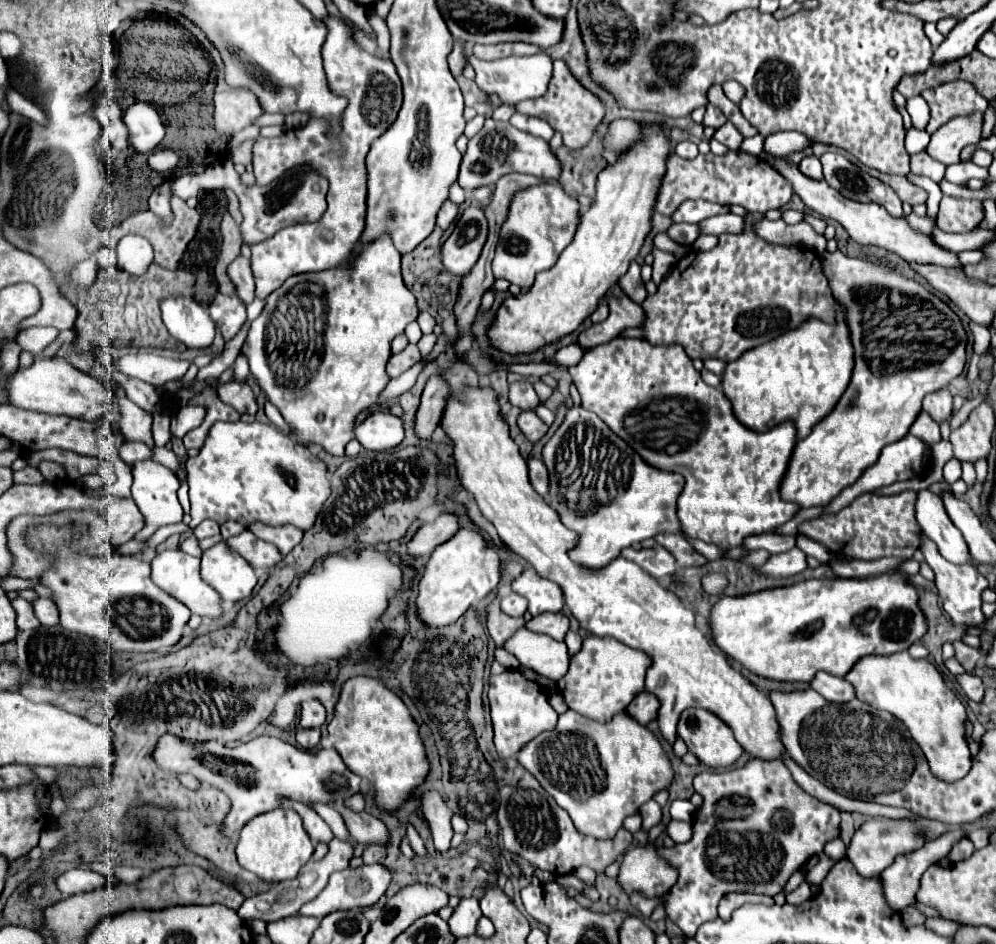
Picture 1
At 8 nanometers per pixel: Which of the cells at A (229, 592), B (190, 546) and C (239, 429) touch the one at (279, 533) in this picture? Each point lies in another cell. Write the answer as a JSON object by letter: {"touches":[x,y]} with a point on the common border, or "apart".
{"A":"apart","B":"apart","C":{"touches":[277,526]}}

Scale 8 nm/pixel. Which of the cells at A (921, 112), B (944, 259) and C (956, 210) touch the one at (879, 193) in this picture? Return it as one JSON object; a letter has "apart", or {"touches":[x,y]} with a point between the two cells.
{"A":"apart","B":{"touches":[860,201]},"C":"apart"}

